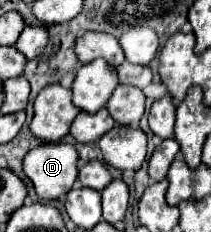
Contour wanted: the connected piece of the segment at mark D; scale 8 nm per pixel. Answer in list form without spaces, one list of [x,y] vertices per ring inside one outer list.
[[[43,143],[39,147],[33,147],[25,159],[23,159],[23,173],[31,179],[37,197],[43,201],[51,199],[63,199],[75,185],[77,179],[77,151],[73,145],[67,143]]]

